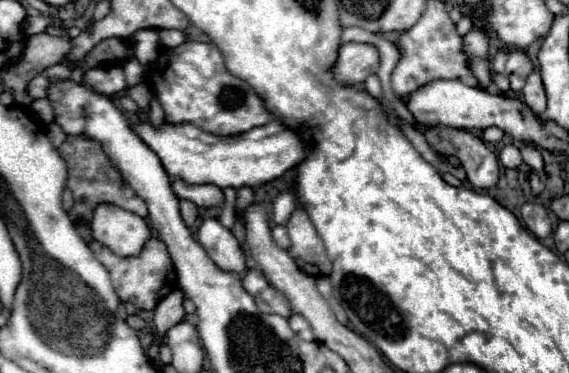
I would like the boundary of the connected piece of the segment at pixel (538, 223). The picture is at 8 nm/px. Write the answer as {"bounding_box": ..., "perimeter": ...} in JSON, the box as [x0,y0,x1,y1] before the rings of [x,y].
{"bounding_box":[522,203,552,239],"perimeter":[[[538,203],[522,205],[522,219],[538,239],[544,239],[552,233],[552,221],[548,217],[548,211]]]}

